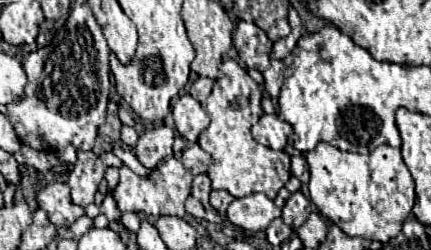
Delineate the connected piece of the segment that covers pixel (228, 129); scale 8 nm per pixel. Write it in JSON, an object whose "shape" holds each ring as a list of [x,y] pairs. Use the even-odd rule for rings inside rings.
{"shape":[[[225,60],[221,78],[217,78],[211,96],[206,100],[211,124],[199,136],[199,146],[211,154],[213,162],[207,170],[213,190],[227,190],[235,198],[263,192],[275,200],[277,192],[287,184],[291,172],[289,156],[281,150],[271,150],[251,136],[251,126],[261,118],[261,90],[257,82],[235,60]]]}

